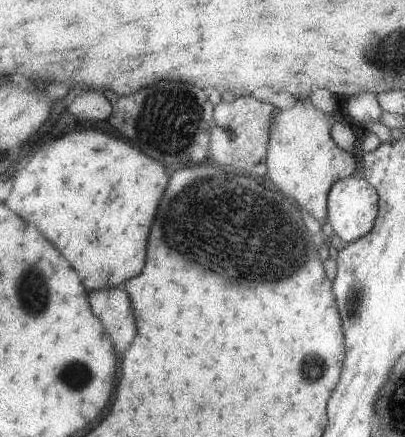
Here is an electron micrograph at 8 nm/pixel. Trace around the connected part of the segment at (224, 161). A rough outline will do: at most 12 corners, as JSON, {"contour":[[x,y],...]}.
{"contour":[[254,97],[215,107],[209,157],[266,175],[270,115]]}

